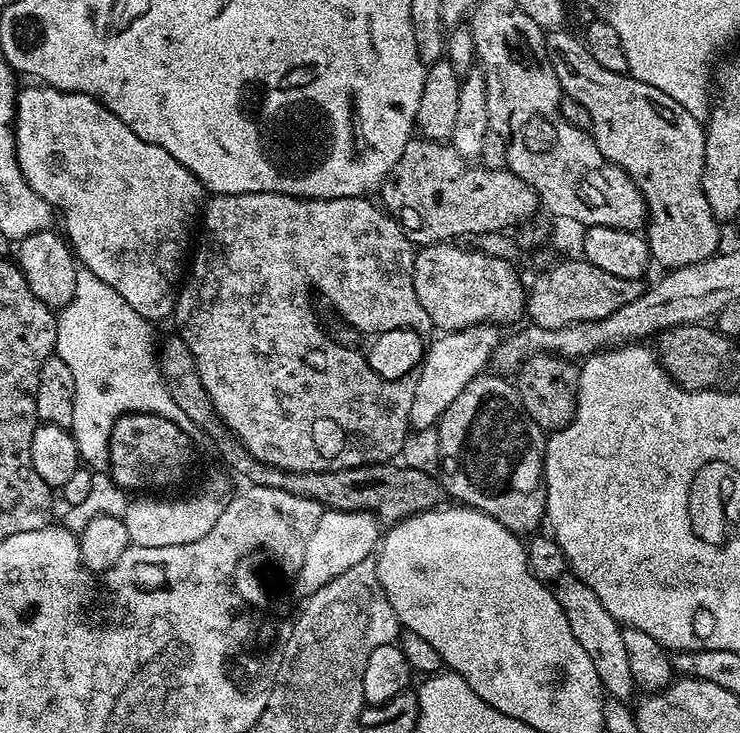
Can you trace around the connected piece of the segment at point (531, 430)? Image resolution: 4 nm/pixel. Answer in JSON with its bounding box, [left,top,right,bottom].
[435,375,546,534]

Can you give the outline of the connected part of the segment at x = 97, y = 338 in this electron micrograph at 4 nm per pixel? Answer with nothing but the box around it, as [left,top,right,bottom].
[55,266,198,470]

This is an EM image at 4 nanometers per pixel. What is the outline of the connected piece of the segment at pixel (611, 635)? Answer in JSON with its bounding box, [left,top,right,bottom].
[526,535,638,701]

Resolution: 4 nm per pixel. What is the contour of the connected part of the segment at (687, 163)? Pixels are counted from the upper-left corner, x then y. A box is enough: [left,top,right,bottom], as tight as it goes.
[544,30,721,270]

